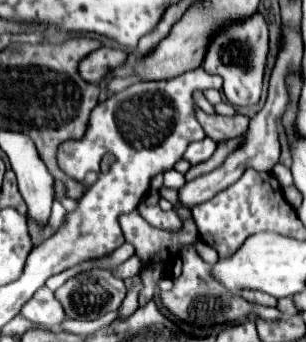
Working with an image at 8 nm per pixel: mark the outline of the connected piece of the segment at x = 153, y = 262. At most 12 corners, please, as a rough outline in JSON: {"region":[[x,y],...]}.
{"region":[[133,210],[119,218],[143,268],[167,268],[183,246],[197,242],[197,226],[159,230]]}

